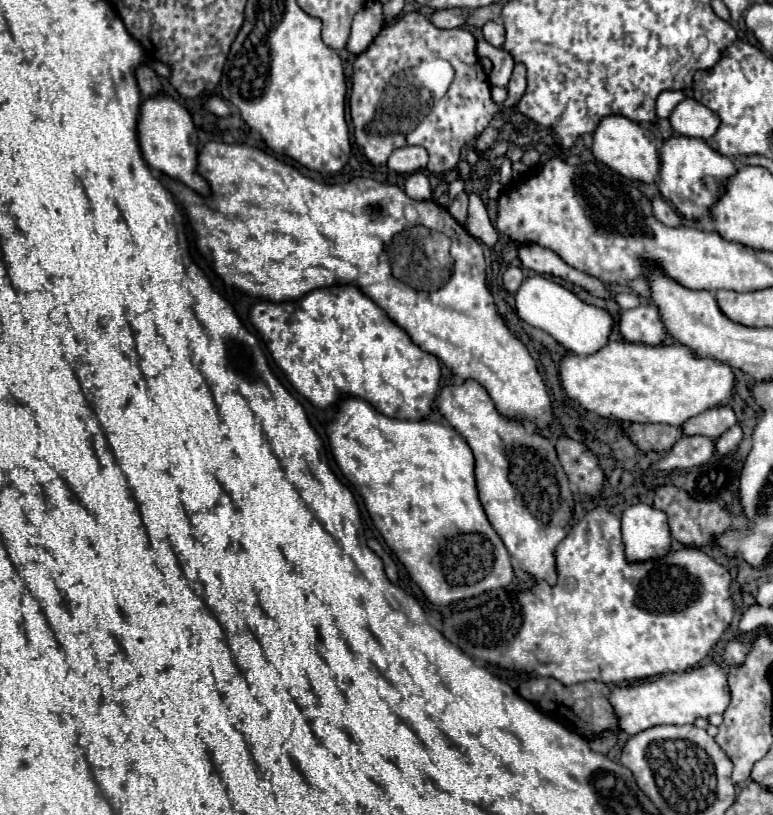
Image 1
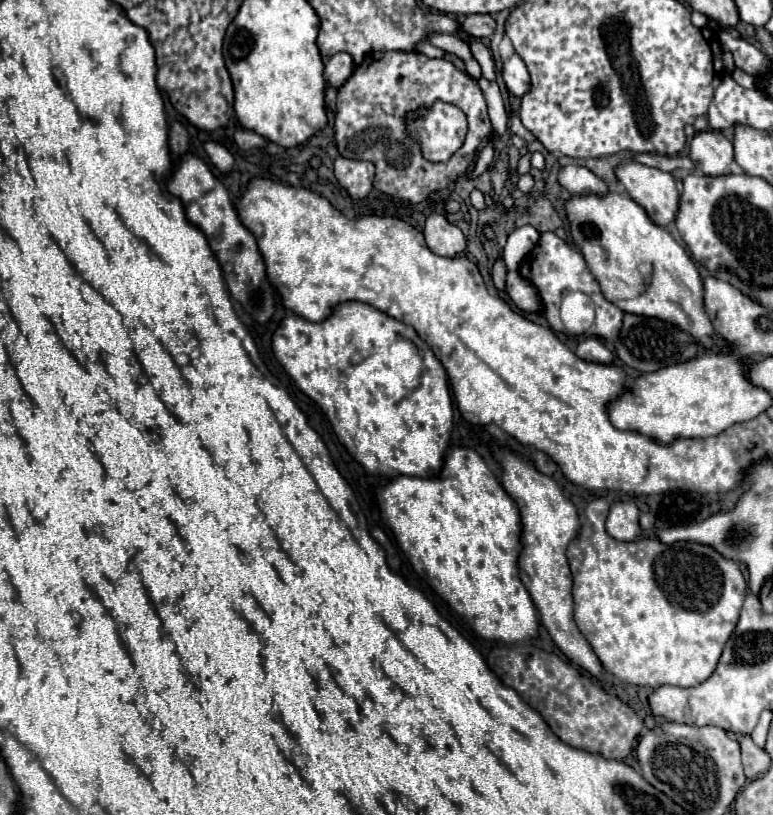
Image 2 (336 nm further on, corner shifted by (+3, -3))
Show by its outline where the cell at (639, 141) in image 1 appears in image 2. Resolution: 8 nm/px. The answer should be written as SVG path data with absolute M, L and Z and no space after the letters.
M625 161L615 167L615 175L647 215L661 227L675 219L679 207L679 191L671 173L647 167L637 161Z

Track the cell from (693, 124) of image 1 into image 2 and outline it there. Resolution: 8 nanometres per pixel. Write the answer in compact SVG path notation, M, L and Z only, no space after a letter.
M699 131L689 143L689 157L705 175L725 175L731 173L733 145L721 131Z

